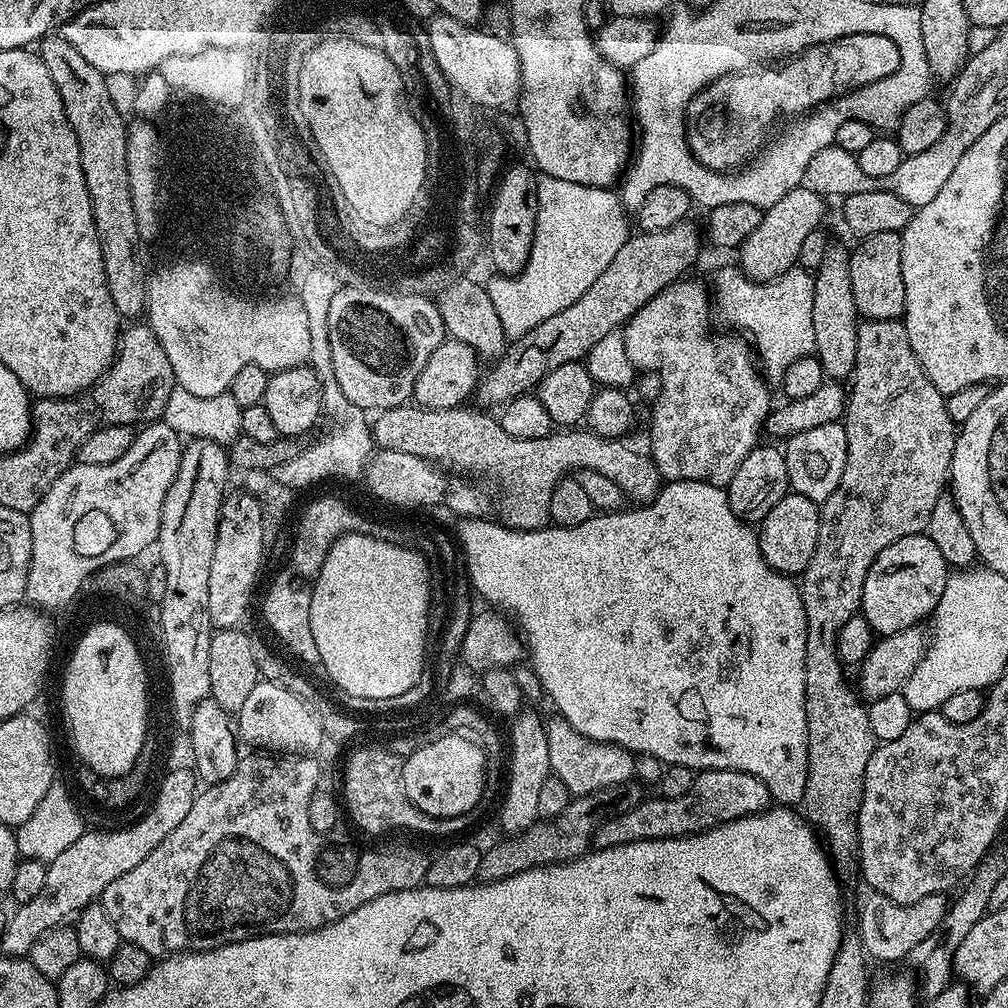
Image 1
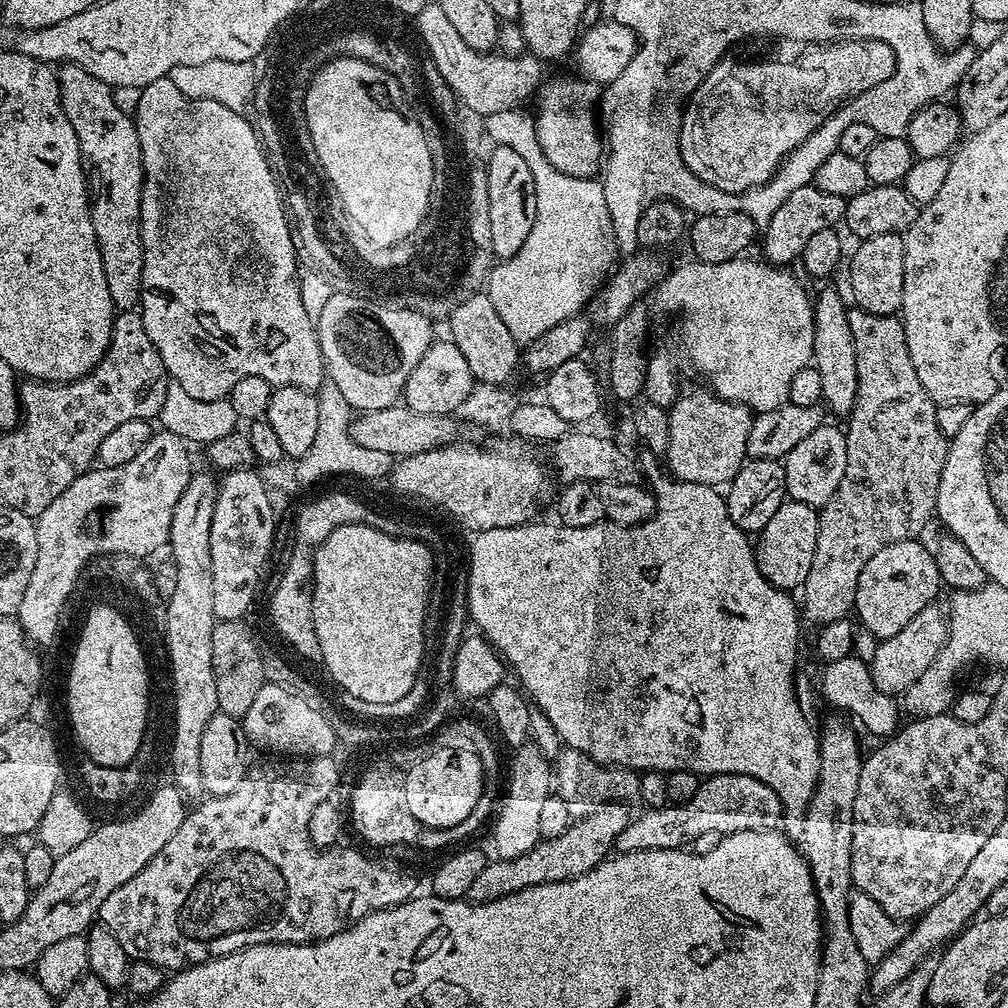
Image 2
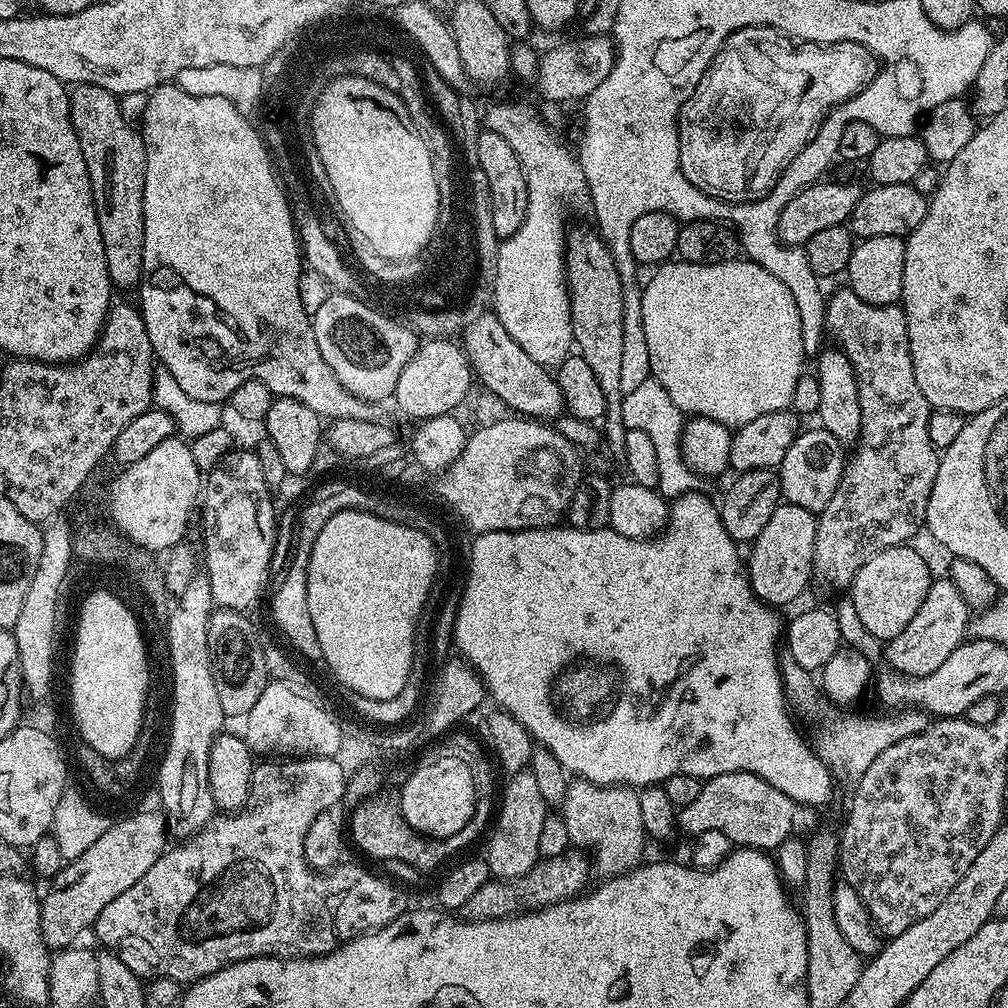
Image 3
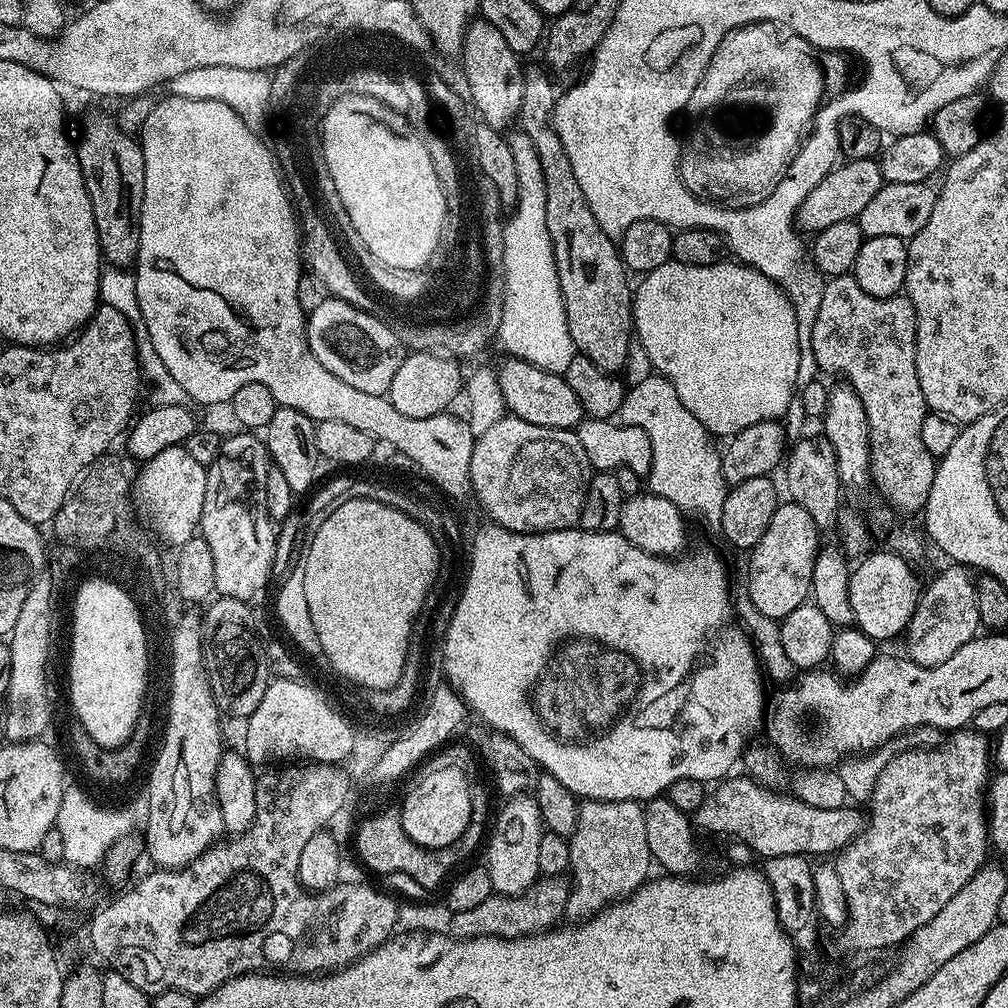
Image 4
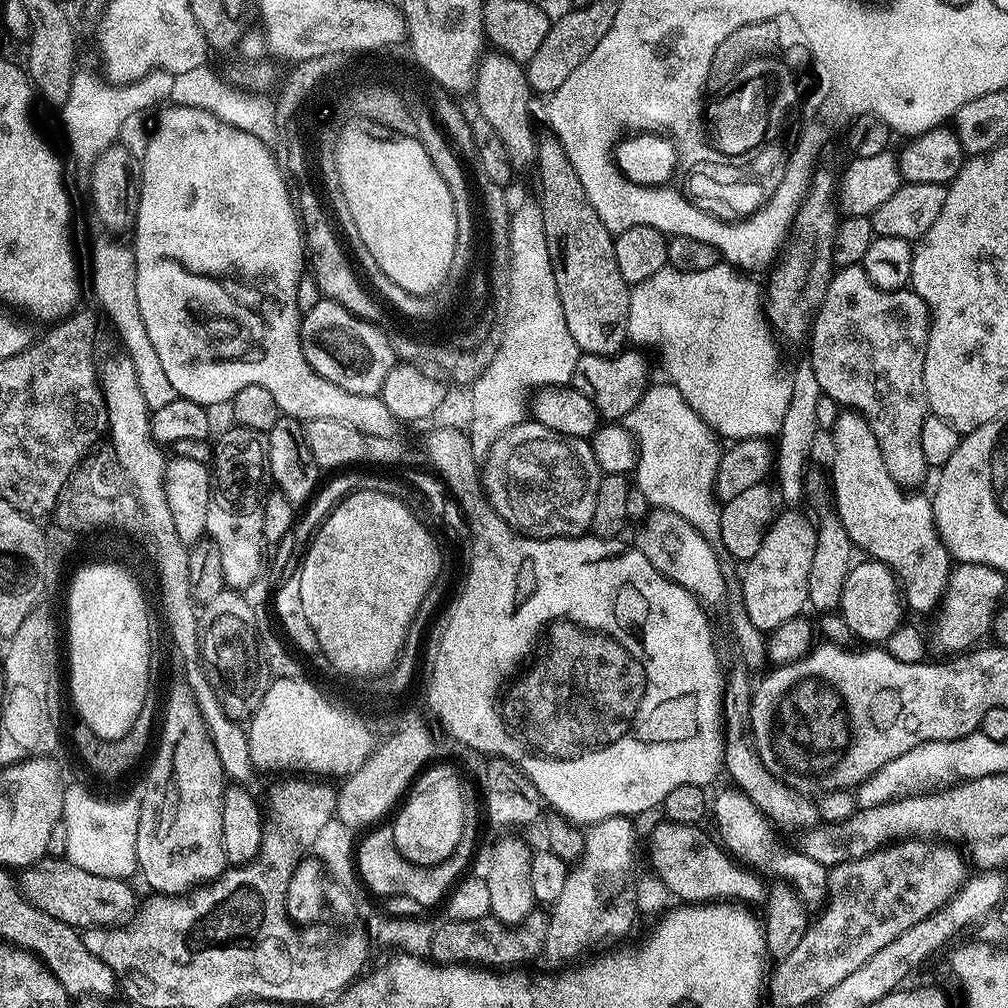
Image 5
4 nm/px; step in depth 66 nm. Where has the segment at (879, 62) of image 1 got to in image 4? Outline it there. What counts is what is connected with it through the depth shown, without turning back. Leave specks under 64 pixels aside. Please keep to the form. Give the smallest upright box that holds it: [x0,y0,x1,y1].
[682,20,849,206]

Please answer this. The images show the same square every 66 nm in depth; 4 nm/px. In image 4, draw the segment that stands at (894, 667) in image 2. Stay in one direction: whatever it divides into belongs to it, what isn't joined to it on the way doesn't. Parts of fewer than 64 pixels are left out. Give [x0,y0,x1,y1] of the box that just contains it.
[906,566,982,668]

